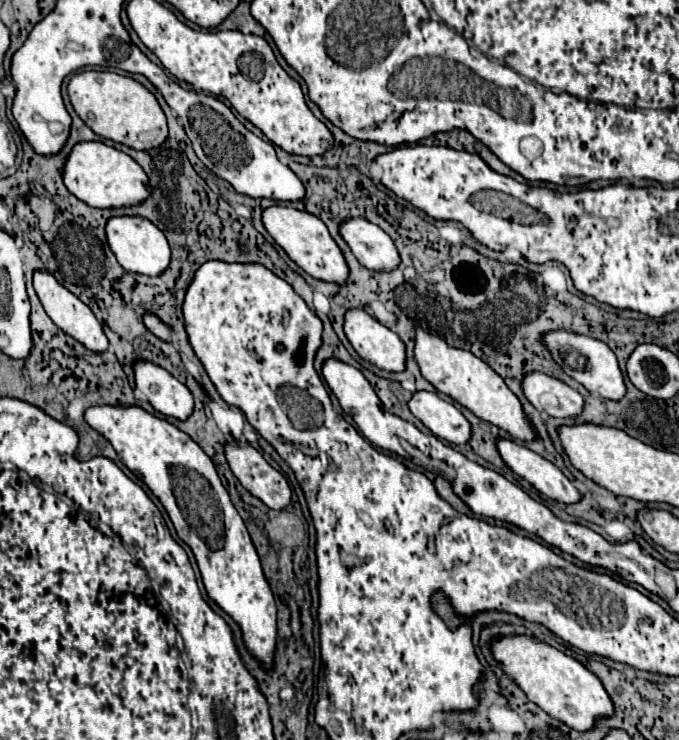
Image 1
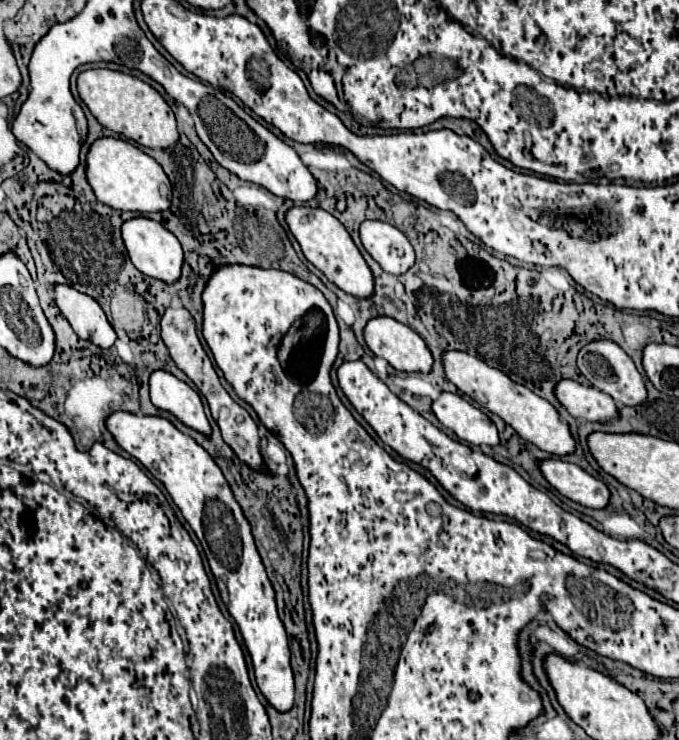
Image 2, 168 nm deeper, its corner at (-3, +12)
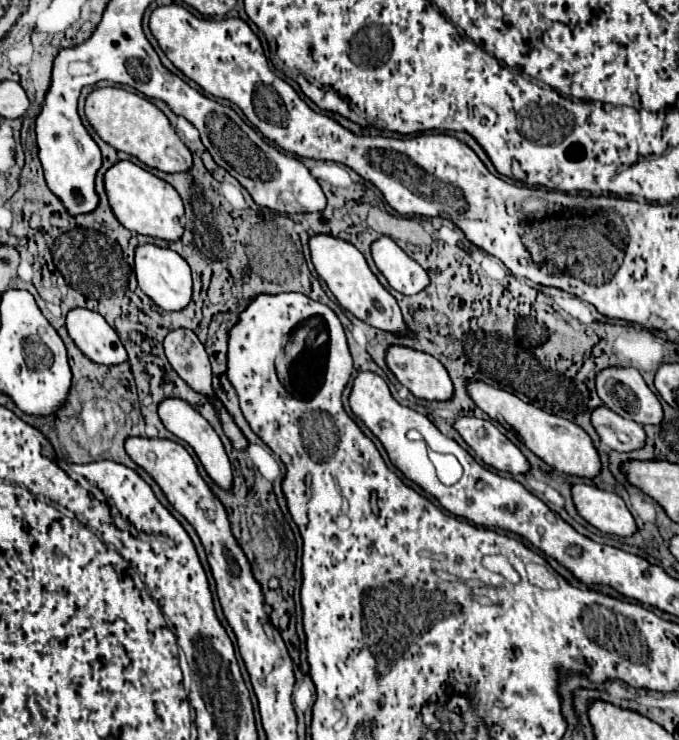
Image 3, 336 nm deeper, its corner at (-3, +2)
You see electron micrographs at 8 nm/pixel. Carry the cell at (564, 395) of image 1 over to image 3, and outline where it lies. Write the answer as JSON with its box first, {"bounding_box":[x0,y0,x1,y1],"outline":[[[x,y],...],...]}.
{"bounding_box":[591,406,645,452],"outline":[[[607,406],[591,410],[591,426],[599,434],[601,442],[607,444],[611,450],[631,452],[641,448],[645,442],[643,426],[615,414]]]}

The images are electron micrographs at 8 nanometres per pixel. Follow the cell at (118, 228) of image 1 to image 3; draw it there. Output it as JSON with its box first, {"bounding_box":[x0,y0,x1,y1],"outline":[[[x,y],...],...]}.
{"bounding_box":[135,244,191,310],"outline":[[[139,244],[135,248],[135,274],[139,288],[163,310],[181,310],[191,300],[191,268],[187,262],[171,248],[161,248],[157,244]]]}

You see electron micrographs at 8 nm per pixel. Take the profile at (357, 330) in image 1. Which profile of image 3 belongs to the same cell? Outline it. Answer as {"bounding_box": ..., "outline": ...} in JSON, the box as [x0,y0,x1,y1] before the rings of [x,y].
{"bounding_box":[385,344,453,400],"outline":[[[391,344],[387,346],[385,362],[395,378],[409,388],[415,398],[449,400],[453,396],[453,384],[445,366],[431,354]]]}

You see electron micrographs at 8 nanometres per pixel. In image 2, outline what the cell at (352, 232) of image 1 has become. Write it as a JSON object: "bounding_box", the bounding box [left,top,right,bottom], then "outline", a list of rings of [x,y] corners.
{"bounding_box":[361,220,415,274],"outline":[[[365,220],[361,224],[361,242],[377,264],[389,274],[405,274],[415,264],[415,252],[401,230],[389,222]]]}

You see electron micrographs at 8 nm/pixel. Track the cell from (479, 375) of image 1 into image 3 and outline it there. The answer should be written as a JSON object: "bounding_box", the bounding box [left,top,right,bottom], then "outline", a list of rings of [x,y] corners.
{"bounding_box":[467,380,601,478],"outline":[[[467,380],[467,394],[471,396],[477,408],[481,408],[491,420],[501,424],[503,428],[513,430],[515,436],[551,468],[565,474],[573,474],[573,476],[585,476],[585,478],[595,478],[599,474],[599,466],[601,466],[599,454],[593,448],[591,438],[573,422],[563,420],[555,414],[549,414],[541,408],[535,408],[519,400],[515,394],[509,394],[505,390],[499,390],[479,380]]]}

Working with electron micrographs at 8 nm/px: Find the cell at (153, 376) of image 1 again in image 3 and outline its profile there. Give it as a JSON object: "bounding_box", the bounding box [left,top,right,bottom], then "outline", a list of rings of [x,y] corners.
{"bounding_box":[159,398,231,488],"outline":[[[165,398],[163,402],[159,402],[159,420],[163,422],[163,426],[173,432],[177,438],[185,440],[197,454],[197,458],[201,460],[201,464],[205,466],[207,474],[223,488],[229,488],[231,486],[231,464],[229,464],[229,458],[225,454],[225,448],[223,448],[223,442],[221,438],[217,438],[215,430],[209,426],[209,422],[183,398]]]}

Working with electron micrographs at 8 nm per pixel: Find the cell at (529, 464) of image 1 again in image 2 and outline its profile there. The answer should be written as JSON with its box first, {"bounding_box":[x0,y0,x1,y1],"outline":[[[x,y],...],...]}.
{"bounding_box":[541,458,611,510],"outline":[[[553,458],[541,462],[541,470],[543,476],[549,480],[549,484],[569,500],[595,510],[609,506],[609,498],[611,498],[609,488],[601,480],[587,474],[583,468]]]}

